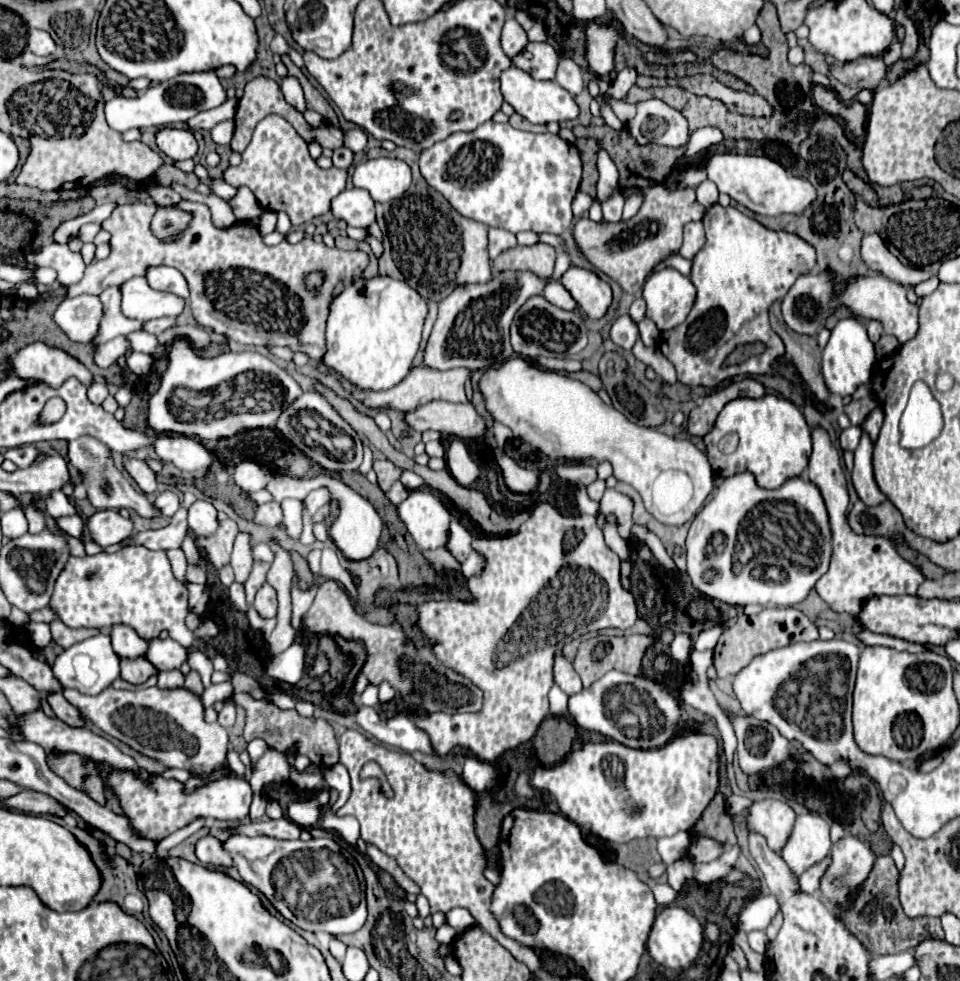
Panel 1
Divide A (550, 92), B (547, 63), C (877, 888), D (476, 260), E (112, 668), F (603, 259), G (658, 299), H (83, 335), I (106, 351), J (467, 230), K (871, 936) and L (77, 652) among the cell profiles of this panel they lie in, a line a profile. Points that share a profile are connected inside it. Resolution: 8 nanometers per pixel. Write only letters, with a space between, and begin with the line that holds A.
A
B
C K
D J
E L
F
G
H
I

